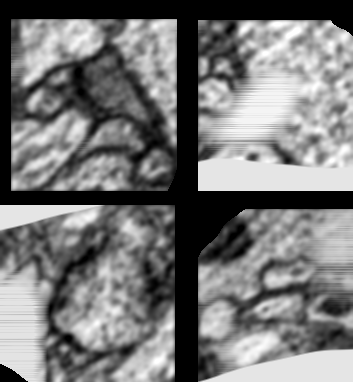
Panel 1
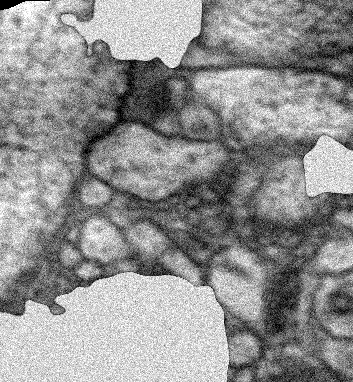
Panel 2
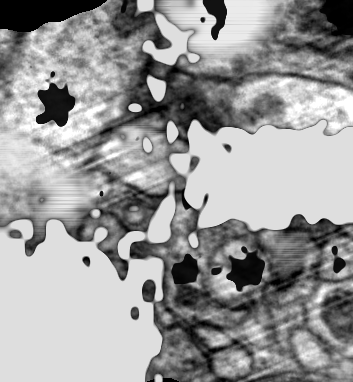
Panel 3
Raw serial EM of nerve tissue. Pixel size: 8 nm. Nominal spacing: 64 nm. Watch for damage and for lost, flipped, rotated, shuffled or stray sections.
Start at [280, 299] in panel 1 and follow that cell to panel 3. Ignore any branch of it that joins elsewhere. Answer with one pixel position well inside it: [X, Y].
[215, 340]

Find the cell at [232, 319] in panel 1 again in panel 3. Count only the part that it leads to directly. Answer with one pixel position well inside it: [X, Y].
[235, 364]

